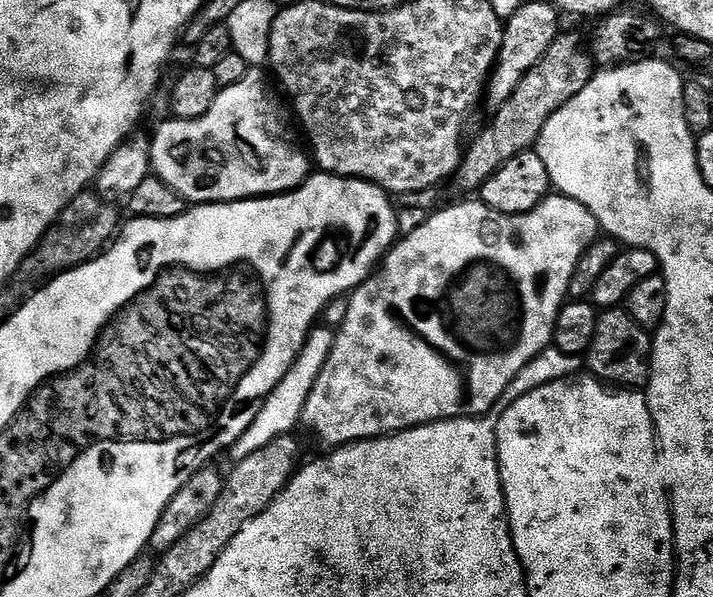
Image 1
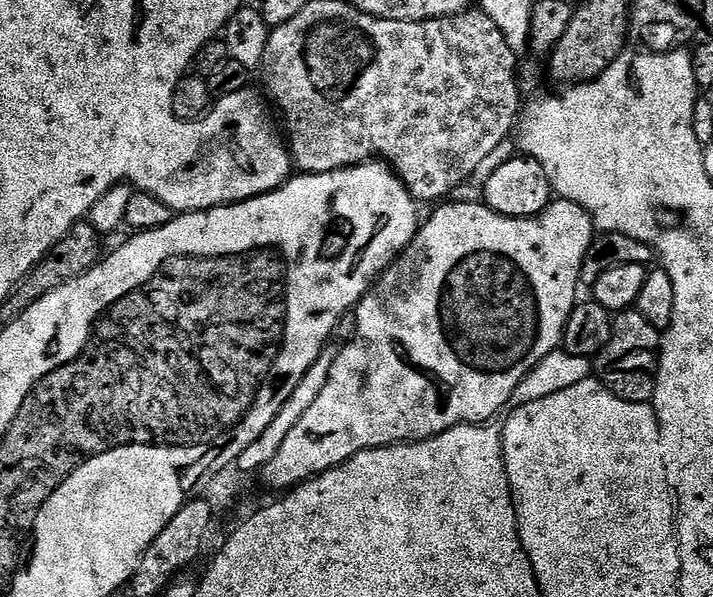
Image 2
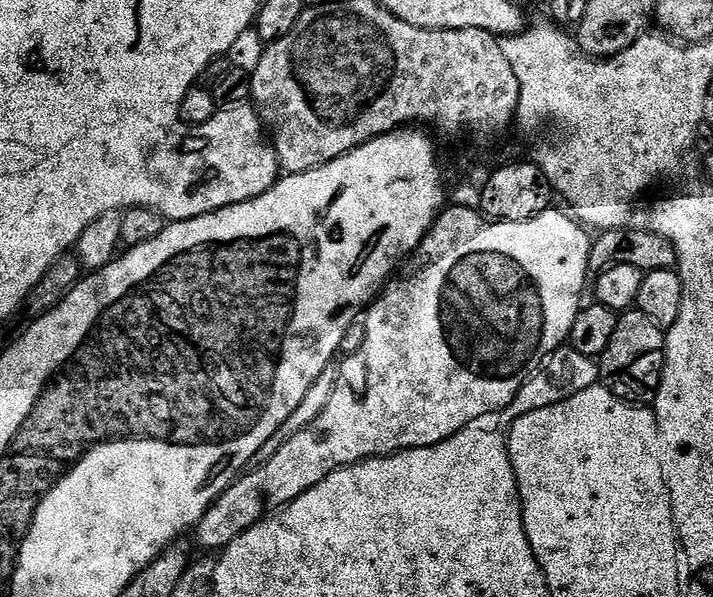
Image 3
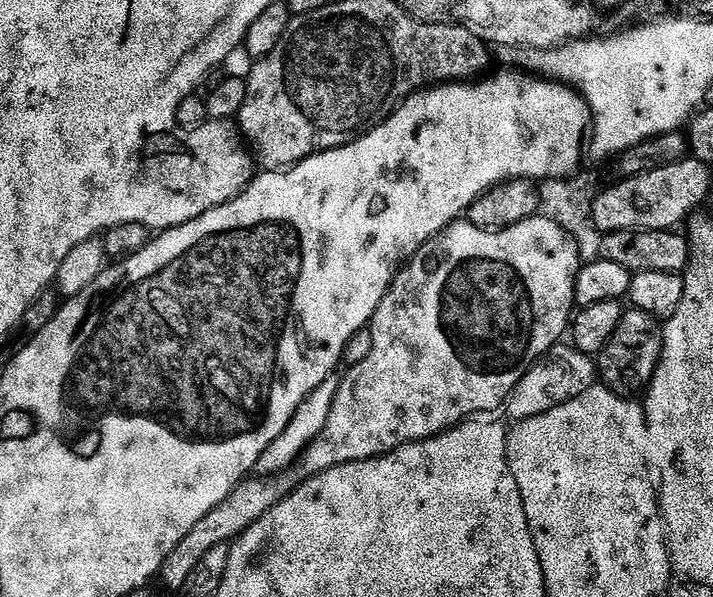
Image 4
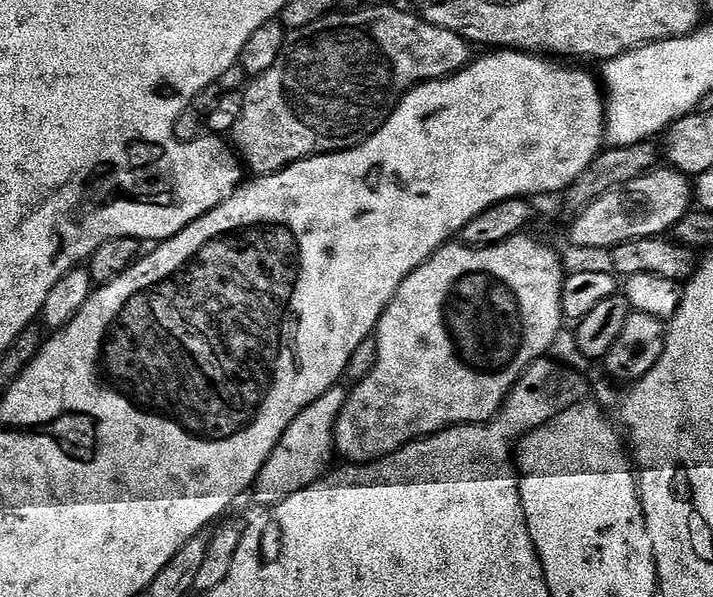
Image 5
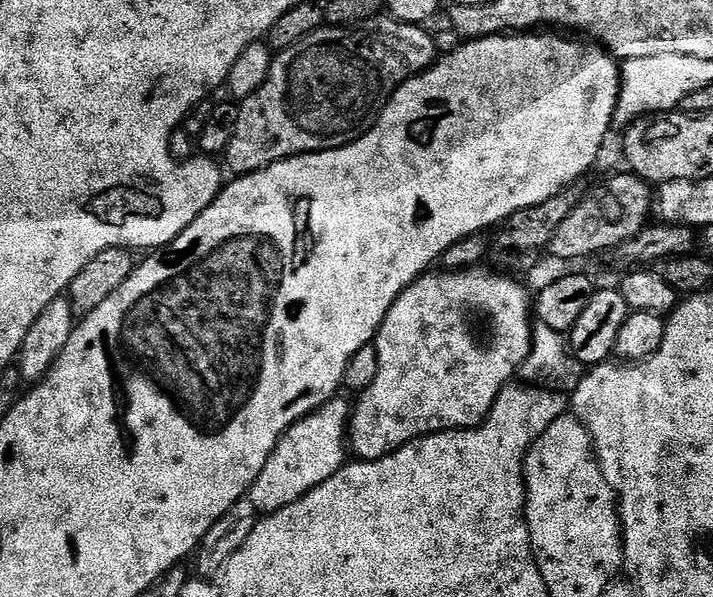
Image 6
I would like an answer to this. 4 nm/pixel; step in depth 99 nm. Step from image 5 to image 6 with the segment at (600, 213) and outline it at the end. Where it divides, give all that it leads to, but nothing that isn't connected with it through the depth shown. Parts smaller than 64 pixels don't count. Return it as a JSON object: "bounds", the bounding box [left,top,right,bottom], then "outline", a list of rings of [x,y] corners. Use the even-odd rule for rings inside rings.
{"bounds":[549,172,654,262],"outline":[[[625,172],[609,180],[608,184],[600,189],[591,191],[582,203],[580,203],[570,214],[568,218],[560,224],[553,240],[549,244],[549,251],[557,257],[560,262],[569,262],[571,260],[587,259],[592,254],[600,252],[610,252],[622,242],[636,237],[638,233],[649,223],[651,214],[654,210],[654,192],[647,181],[641,179],[631,172]]]}

